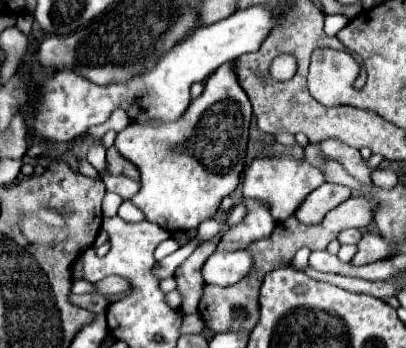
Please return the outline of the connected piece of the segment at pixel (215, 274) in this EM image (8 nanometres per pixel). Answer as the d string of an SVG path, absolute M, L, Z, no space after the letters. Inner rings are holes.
M229 251L213 253L203 265L203 277L209 285L229 287L241 281L251 269L251 255L247 251Z

